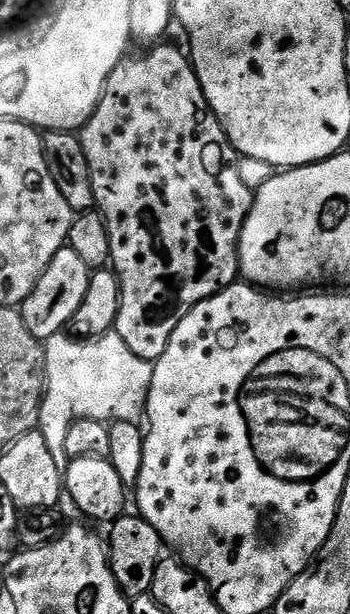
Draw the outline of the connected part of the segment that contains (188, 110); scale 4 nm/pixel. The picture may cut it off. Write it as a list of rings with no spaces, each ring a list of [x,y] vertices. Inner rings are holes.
[[[160,45],[152,47],[146,52],[144,59],[124,58],[123,62],[113,69],[109,81],[103,90],[101,101],[89,117],[89,121],[81,128],[81,138],[85,149],[85,161],[89,161],[89,177],[93,181],[93,197],[97,214],[103,219],[103,225],[109,237],[109,249],[111,250],[110,266],[119,278],[119,308],[117,309],[117,321],[113,328],[114,334],[129,345],[129,353],[141,357],[151,364],[155,364],[169,349],[169,341],[177,329],[179,322],[201,301],[213,297],[218,291],[223,290],[229,284],[236,282],[239,257],[237,248],[239,238],[243,232],[243,223],[247,214],[251,211],[253,193],[245,187],[238,172],[237,152],[227,139],[225,129],[219,123],[219,118],[211,111],[203,90],[199,84],[199,78],[191,65],[190,58],[183,55],[175,47]]]

